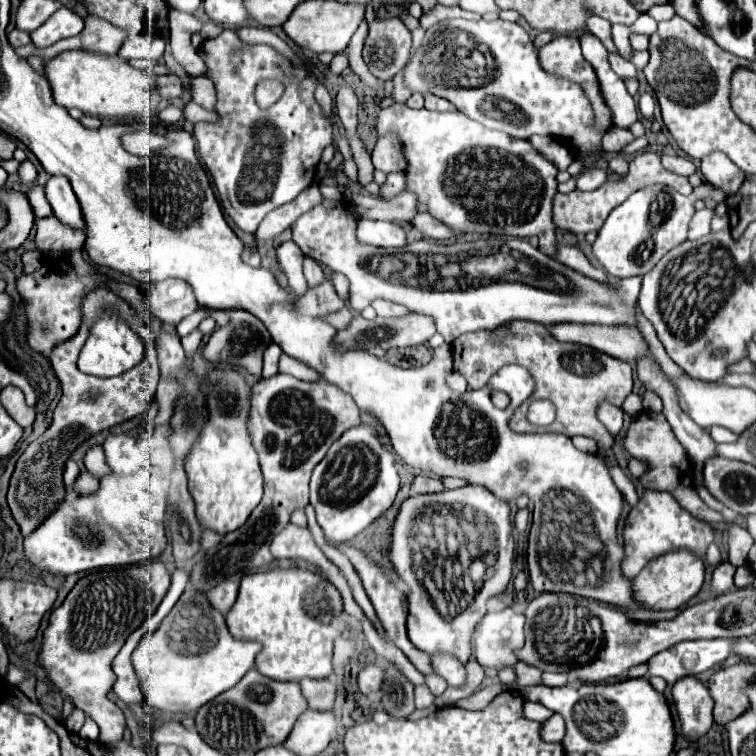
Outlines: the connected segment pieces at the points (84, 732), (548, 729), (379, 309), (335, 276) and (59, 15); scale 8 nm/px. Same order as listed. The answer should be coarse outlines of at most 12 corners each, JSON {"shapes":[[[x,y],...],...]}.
{"shapes":[[[86,715],[80,737],[98,739],[98,725]],[[554,713],[542,723],[540,737],[546,743],[560,743],[564,719]],[[374,301],[376,313],[396,317],[408,313],[406,307],[392,301]],[[332,273],[332,285],[338,295],[348,299],[348,279]],[[60,7],[36,33],[36,47],[76,37],[84,19]]]}

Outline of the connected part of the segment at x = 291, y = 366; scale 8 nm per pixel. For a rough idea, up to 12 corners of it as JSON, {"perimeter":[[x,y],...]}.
{"perimeter":[[280,357],[280,373],[302,379],[318,381],[316,371],[306,369],[304,363]]}

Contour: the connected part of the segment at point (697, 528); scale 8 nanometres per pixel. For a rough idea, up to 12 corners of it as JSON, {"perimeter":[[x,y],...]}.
{"perimeter":[[646,491],[624,527],[624,573],[672,549],[704,555],[710,525]]}

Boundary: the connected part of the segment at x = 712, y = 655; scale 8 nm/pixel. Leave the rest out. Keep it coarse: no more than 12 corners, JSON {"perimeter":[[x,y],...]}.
{"perimeter":[[734,637],[684,641],[648,661],[668,687],[720,665]]}

